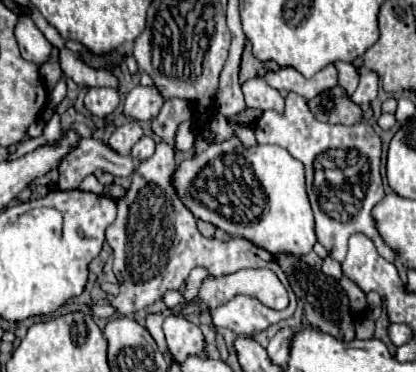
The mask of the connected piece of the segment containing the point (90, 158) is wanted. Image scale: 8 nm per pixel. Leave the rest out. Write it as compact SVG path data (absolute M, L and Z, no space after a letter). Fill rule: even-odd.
M81 139L79 147L59 165L59 189L77 189L83 177L95 173L95 169L115 177L129 177L135 171L135 163L131 155L121 157L97 139Z

